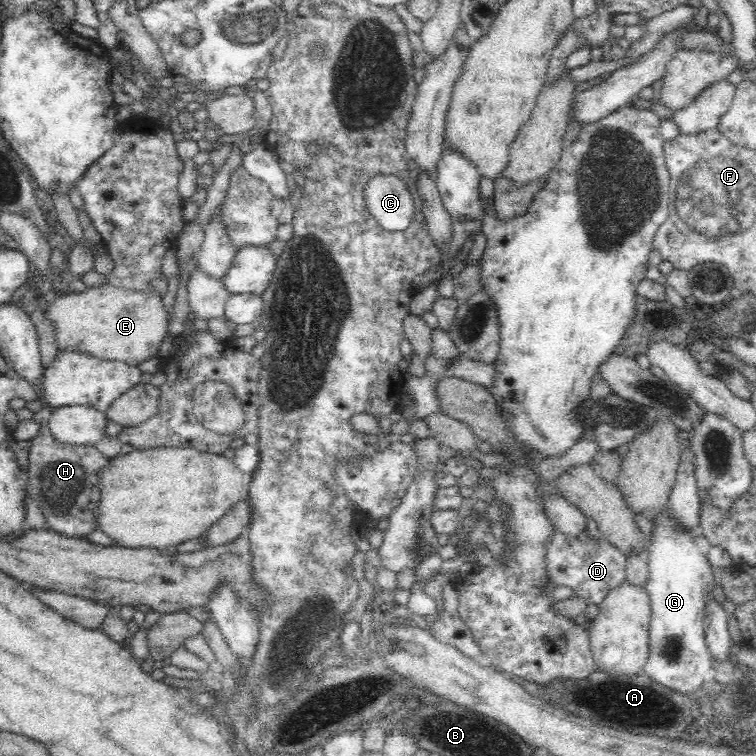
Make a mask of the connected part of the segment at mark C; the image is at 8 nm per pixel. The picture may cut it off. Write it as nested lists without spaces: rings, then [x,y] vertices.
[[[376,175],[366,183],[364,197],[370,214],[389,231],[403,231],[414,218],[413,194],[402,179]]]

